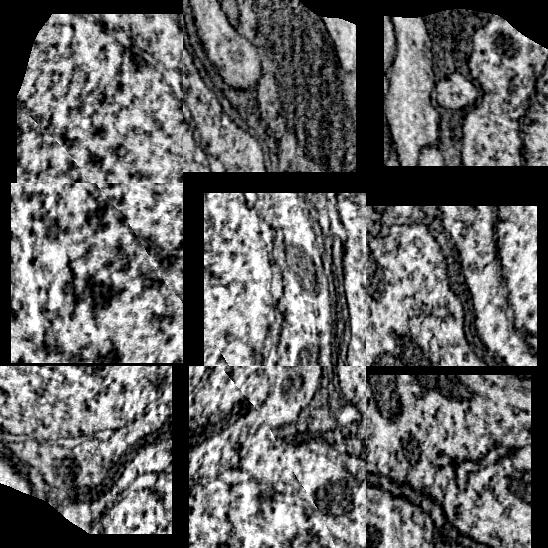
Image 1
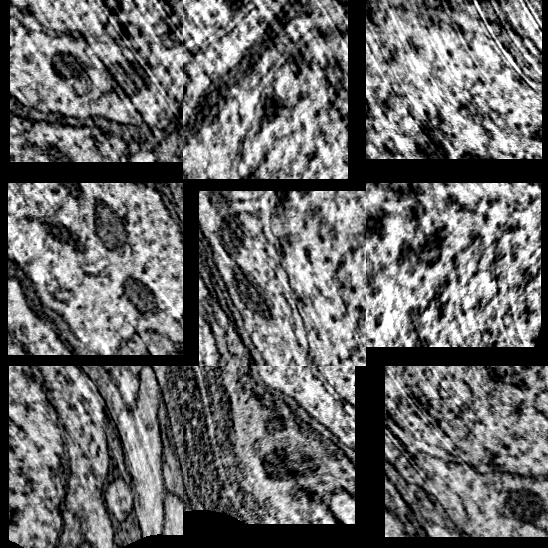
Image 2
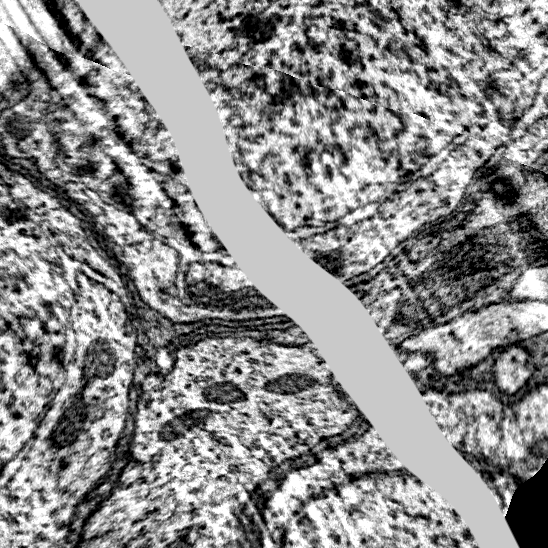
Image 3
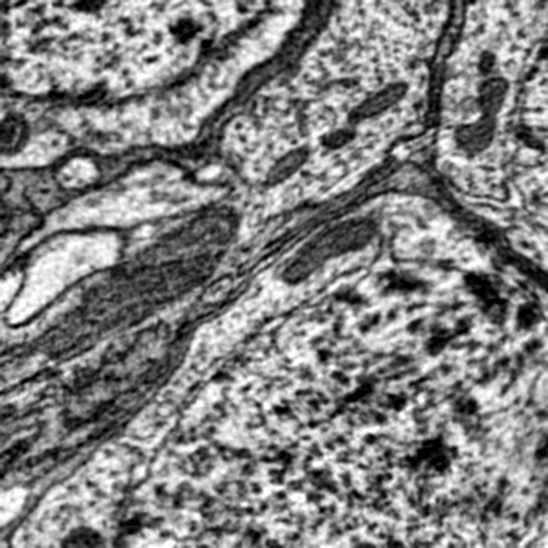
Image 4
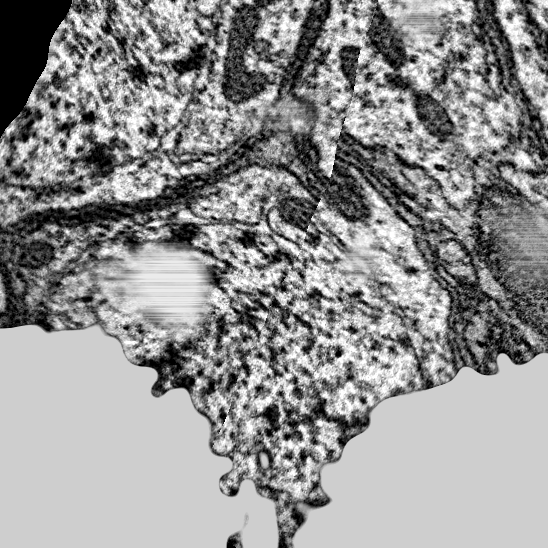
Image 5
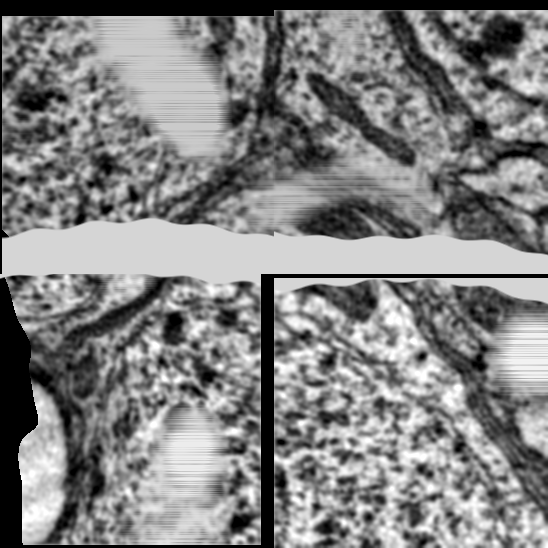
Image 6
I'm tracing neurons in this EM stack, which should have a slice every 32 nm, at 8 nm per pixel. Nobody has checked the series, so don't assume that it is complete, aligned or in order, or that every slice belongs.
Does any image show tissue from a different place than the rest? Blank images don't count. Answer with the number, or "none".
none

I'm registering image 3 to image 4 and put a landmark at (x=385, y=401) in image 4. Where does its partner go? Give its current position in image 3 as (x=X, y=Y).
(x=262, y=80)

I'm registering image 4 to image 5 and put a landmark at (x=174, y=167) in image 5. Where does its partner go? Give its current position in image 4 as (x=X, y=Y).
(x=502, y=217)

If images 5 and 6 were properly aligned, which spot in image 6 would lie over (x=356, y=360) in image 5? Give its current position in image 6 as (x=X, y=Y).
(x=396, y=454)

